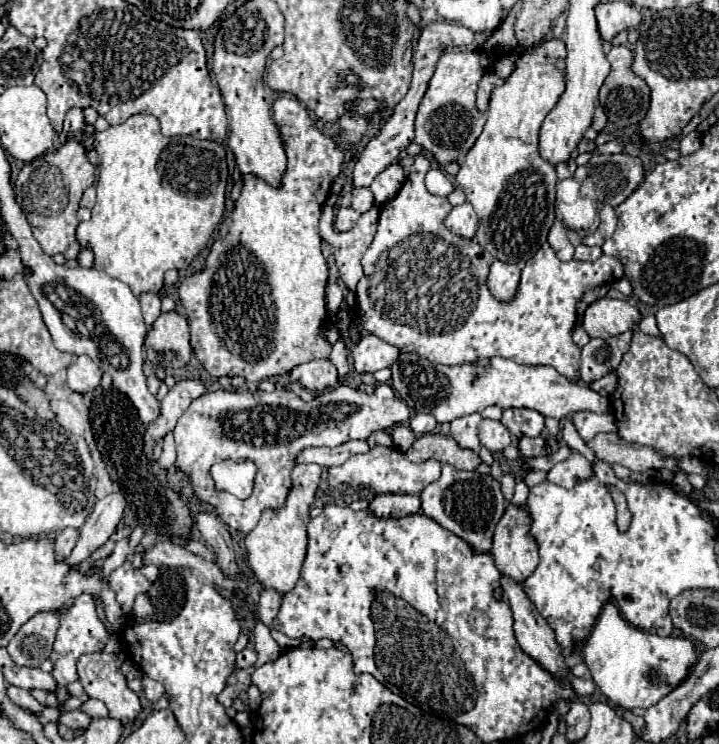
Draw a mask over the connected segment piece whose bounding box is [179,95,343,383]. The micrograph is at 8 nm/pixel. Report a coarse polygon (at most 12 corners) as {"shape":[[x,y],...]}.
{"shape":[[295,97],[281,185],[243,175],[179,283],[195,357],[251,383],[325,359],[319,217],[343,151]]}

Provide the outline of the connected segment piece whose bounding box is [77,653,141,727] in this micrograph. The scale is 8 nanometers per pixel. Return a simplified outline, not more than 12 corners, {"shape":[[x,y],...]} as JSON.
{"shape":[[81,655],[85,693],[107,705],[109,717],[131,727],[139,697],[119,671],[123,657]]}

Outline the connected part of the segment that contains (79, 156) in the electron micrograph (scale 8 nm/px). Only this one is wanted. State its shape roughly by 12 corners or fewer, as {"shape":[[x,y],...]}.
{"shape":[[69,139],[25,163],[17,203],[49,257],[75,241],[93,185],[87,149]]}

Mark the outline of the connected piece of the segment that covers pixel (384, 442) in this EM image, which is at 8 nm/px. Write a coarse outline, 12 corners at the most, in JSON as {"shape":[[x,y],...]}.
{"shape":[[383,430],[367,439],[370,449],[377,445],[394,447],[390,433]]}

